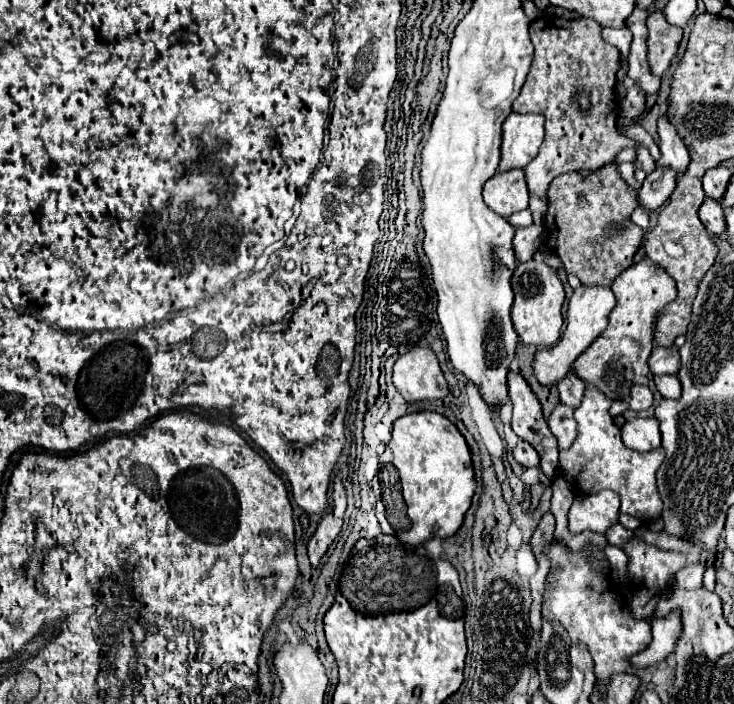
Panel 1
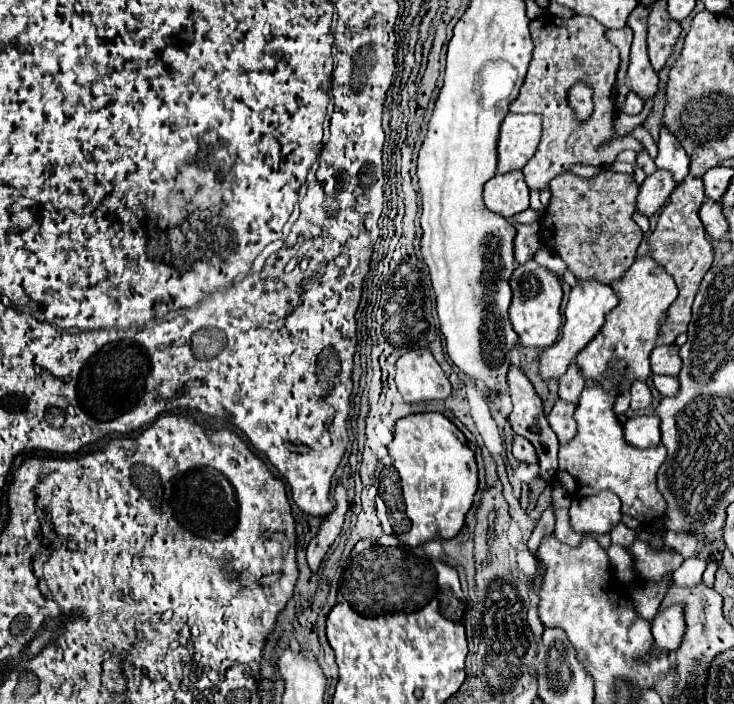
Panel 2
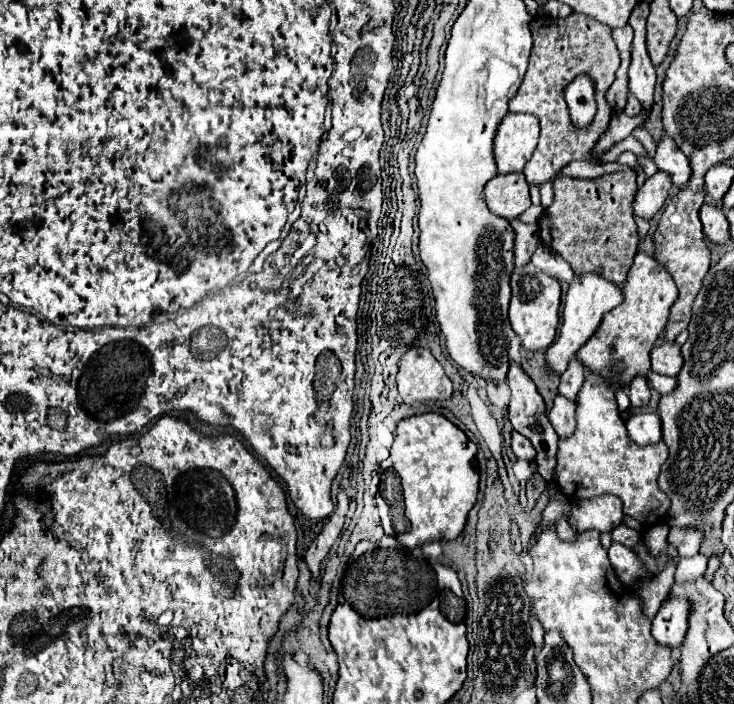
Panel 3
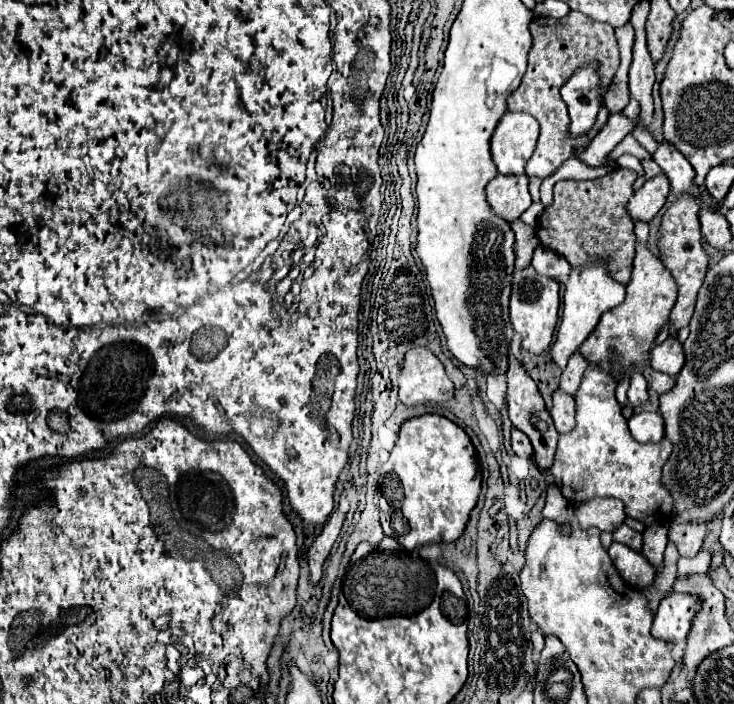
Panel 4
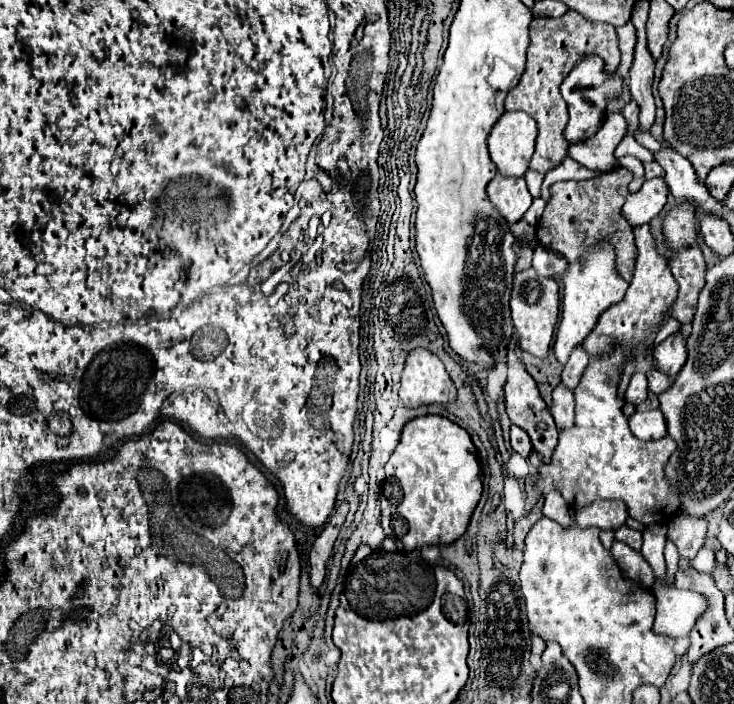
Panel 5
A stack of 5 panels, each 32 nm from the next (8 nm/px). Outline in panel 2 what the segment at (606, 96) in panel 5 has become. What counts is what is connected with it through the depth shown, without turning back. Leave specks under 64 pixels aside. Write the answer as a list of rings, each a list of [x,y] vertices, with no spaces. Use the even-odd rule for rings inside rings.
[[[576,82],[570,90],[568,90],[568,104],[574,110],[576,120],[586,122],[592,116],[594,110],[594,102],[592,102],[592,88],[586,82]]]

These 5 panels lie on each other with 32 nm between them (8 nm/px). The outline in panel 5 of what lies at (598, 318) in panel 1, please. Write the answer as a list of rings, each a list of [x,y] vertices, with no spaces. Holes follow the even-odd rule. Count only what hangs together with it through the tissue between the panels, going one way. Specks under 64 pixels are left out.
[[[610,240],[590,244],[576,262],[568,264],[566,272],[562,274],[562,282],[564,282],[564,300],[562,300],[564,308],[556,332],[554,354],[562,364],[566,364],[572,348],[592,332],[598,316],[612,304],[620,302],[620,298],[624,298],[628,282],[624,282],[624,278],[616,272],[616,250]]]

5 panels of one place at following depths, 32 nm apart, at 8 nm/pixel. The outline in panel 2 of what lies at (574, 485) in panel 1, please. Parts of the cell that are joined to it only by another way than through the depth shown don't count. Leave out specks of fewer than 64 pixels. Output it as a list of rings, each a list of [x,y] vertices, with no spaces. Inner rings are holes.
[[[586,380],[574,418],[578,422],[578,432],[570,442],[560,444],[558,452],[556,480],[564,490],[574,498],[586,498],[608,490],[622,500],[622,512],[642,524],[664,518],[666,500],[656,488],[656,474],[666,460],[666,446],[658,444],[646,450],[630,446],[624,440],[624,428],[614,412],[614,396],[596,380]]]

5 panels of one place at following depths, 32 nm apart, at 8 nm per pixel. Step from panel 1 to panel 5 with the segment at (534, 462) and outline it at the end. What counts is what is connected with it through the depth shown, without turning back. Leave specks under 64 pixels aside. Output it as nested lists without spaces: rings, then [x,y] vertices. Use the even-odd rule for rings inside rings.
[[[512,424],[512,428],[510,428],[510,442],[512,442],[514,452],[522,454],[524,458],[528,458],[528,454],[532,452],[532,444],[530,444],[528,434],[520,426],[516,426],[516,424]]]

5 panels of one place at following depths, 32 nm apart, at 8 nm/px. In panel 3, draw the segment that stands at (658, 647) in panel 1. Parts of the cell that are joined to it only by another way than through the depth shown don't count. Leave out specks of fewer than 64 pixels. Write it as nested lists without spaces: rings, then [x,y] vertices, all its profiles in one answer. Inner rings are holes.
[[[668,598],[662,602],[656,620],[652,620],[652,636],[664,646],[682,644],[688,632],[688,616],[692,602],[688,598]]]

